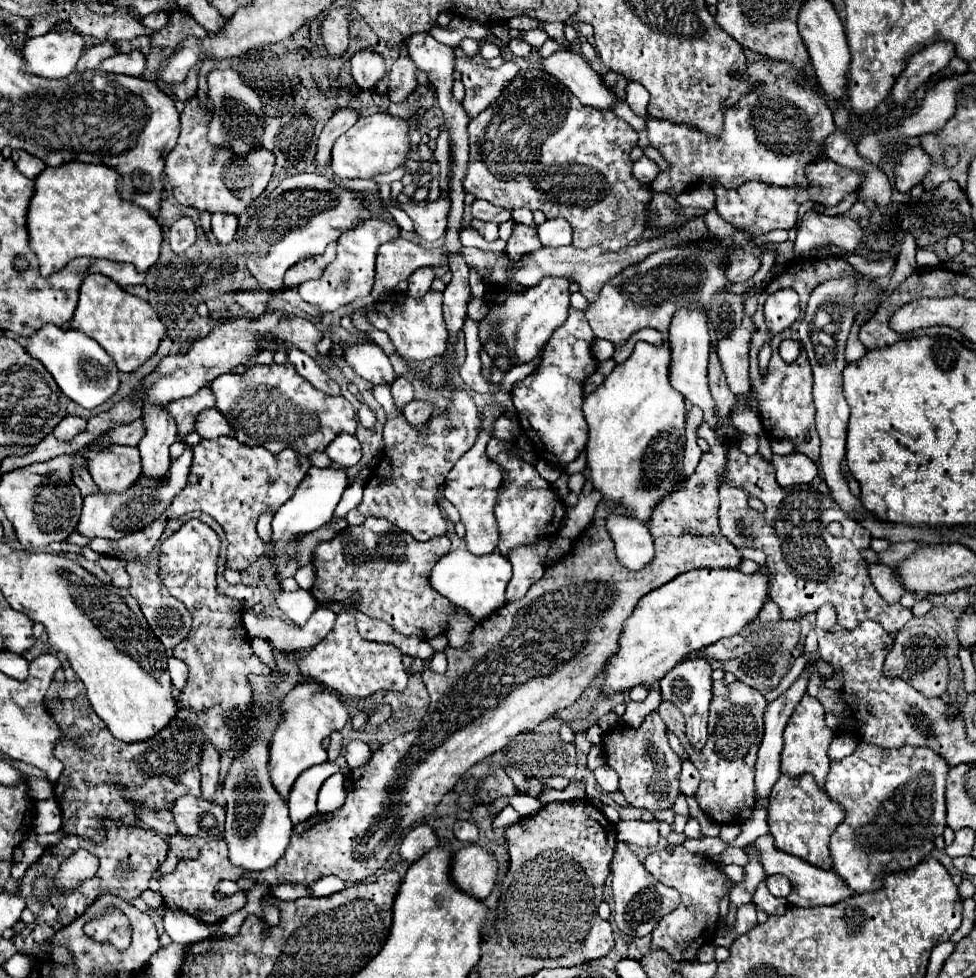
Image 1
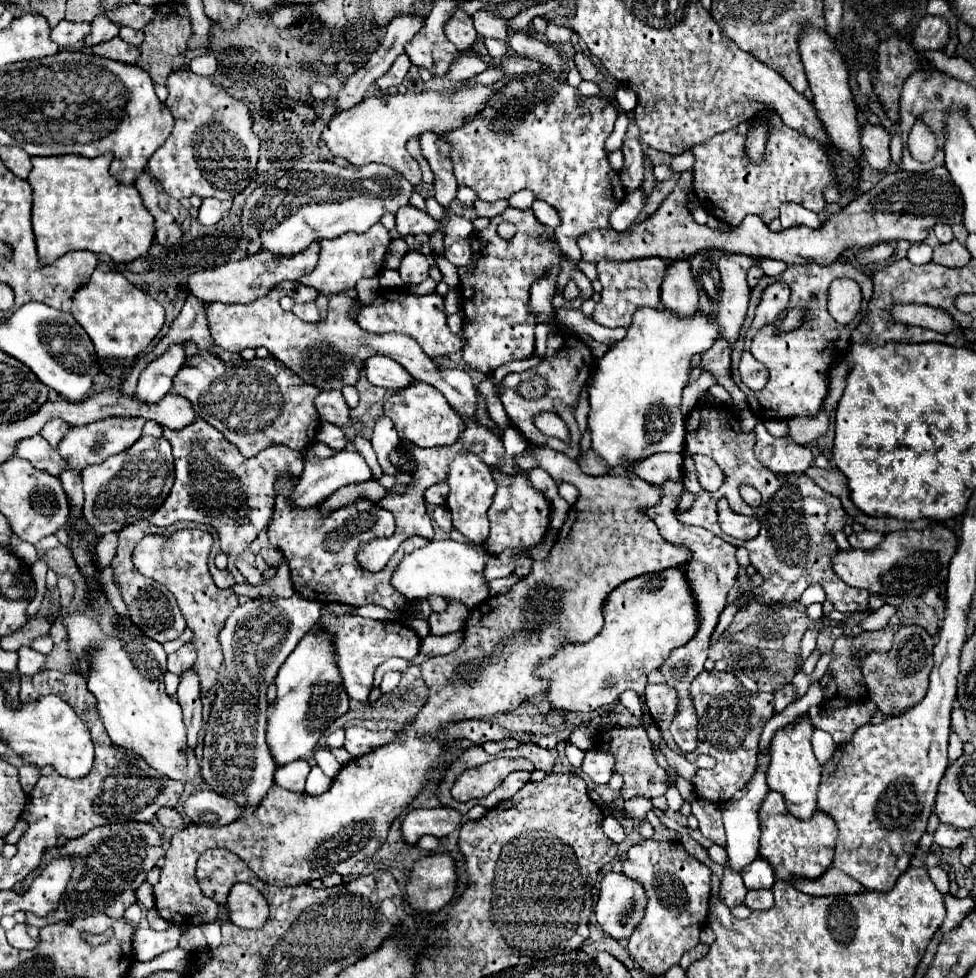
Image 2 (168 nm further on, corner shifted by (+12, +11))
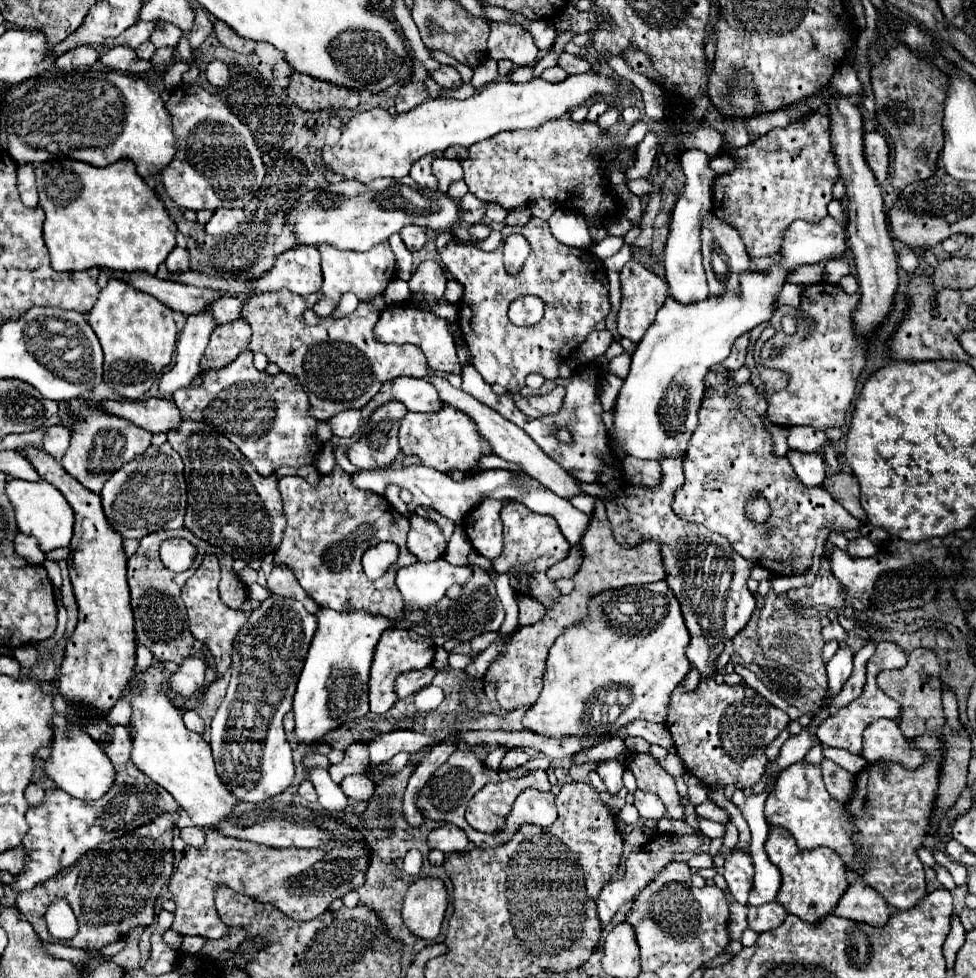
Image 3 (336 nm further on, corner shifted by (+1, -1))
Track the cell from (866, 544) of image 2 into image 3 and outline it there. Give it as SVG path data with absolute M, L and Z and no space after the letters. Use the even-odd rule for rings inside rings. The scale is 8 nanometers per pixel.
M859 536L859 538L847 542L847 552L849 552L851 556L871 556L871 554L877 552L877 546L875 546L869 538Z

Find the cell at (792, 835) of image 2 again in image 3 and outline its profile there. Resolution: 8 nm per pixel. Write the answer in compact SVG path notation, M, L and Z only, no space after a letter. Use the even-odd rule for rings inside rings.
M775 826L775 830L769 834L769 838L765 842L765 852L767 852L769 860L779 868L781 878L783 878L775 900L789 914L793 914L809 924L817 924L825 916L833 914L835 904L839 902L839 898L845 894L845 890L849 886L847 876L845 876L845 866L833 850L827 850L827 848L815 848L815 850L807 850L807 852L799 850L795 846L795 840L791 838L791 834L787 834L787 830Z

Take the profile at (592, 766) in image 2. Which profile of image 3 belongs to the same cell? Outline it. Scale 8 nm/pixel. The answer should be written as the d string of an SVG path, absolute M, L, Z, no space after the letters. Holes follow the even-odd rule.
M617 760L601 762L597 768L597 774L607 784L609 794L617 794L623 788L623 766Z

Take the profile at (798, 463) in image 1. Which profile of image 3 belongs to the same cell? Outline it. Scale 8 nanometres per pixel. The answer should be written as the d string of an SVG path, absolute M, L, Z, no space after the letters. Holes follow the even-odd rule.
M789 450L787 458L797 474L797 478L805 486L821 486L825 480L827 464L821 452L799 452L799 450Z

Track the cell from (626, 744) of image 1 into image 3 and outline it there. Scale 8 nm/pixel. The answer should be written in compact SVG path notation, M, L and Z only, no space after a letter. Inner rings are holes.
M637 754L633 758L633 764L629 770L637 778L637 786L641 790L653 792L663 800L663 804L667 808L667 816L671 820L685 818L683 806L679 800L679 792L675 788L675 780L657 764L657 760L651 754Z

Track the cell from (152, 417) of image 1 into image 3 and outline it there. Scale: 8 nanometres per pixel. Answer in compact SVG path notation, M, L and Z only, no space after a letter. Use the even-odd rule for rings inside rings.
M209 308L187 316L183 330L179 332L177 340L177 354L175 366L163 374L159 382L159 392L163 396L171 396L175 390L185 388L199 372L199 360L207 348L209 336L215 328L215 318L209 314Z

